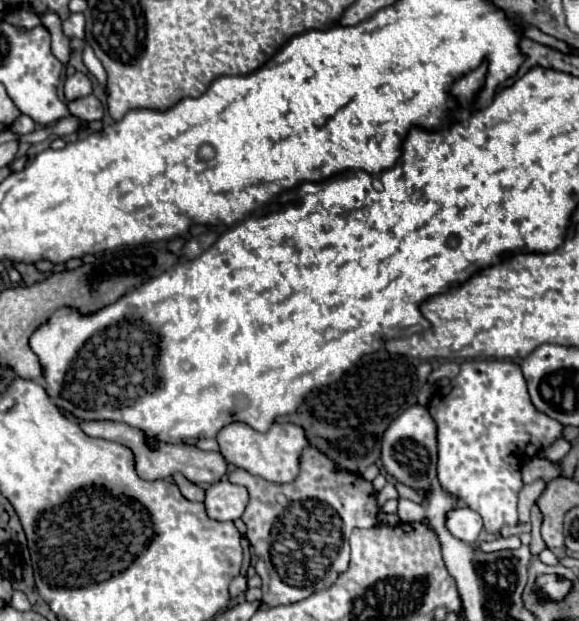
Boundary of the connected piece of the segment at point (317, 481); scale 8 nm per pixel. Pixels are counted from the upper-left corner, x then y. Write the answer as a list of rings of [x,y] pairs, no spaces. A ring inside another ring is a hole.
[[[305,447],[299,457],[299,475],[291,483],[269,483],[261,477],[249,475],[243,469],[235,469],[229,473],[229,481],[235,485],[243,485],[249,491],[249,505],[243,513],[243,521],[247,525],[247,539],[253,543],[255,553],[259,557],[255,569],[263,579],[263,603],[275,605],[291,605],[311,597],[317,591],[329,589],[337,577],[347,571],[349,563],[349,535],[353,529],[369,529],[377,523],[377,491],[369,481],[361,475],[339,473],[331,459],[323,457],[317,449]]]

